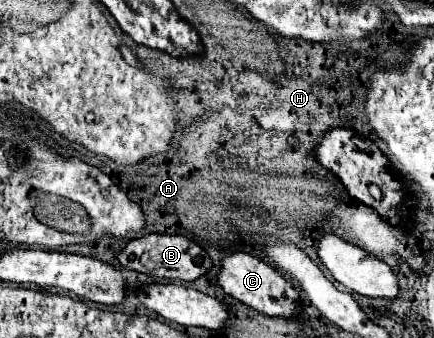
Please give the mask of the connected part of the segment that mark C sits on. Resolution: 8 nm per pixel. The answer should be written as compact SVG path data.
M245 251L227 253L221 259L221 271L217 275L217 281L227 295L235 297L237 301L241 301L265 315L293 317L297 313L297 291L293 289L293 285L277 269L273 269L263 259L259 259L251 253L245 253Z

